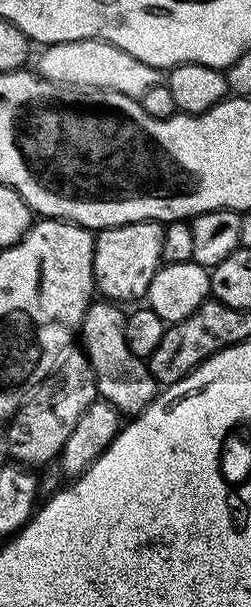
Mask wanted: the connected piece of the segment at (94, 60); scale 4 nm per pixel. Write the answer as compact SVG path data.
M69 41L45 46L41 52L37 72L50 81L59 81L61 85L111 89L138 99L144 91L148 91L148 87L156 87L164 81L163 70L140 63L140 59L132 59L128 51L120 51L120 47L109 45L106 41Z

